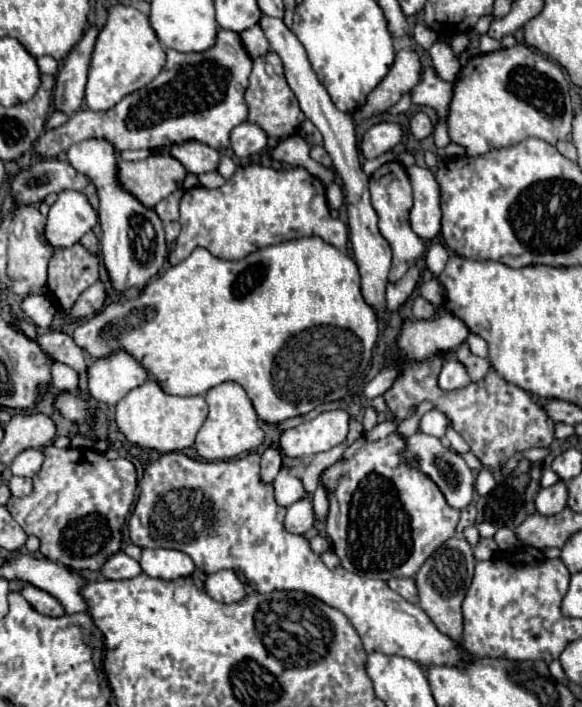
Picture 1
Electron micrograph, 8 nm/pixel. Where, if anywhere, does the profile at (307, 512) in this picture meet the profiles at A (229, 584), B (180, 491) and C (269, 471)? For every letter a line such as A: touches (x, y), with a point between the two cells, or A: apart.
A: apart
B: touches (285, 526)
C: apart

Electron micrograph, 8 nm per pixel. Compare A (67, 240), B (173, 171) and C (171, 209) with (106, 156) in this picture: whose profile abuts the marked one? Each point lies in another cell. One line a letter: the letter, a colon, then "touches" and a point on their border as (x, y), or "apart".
A: touches (98, 219)
B: touches (128, 191)
C: touches (158, 215)

